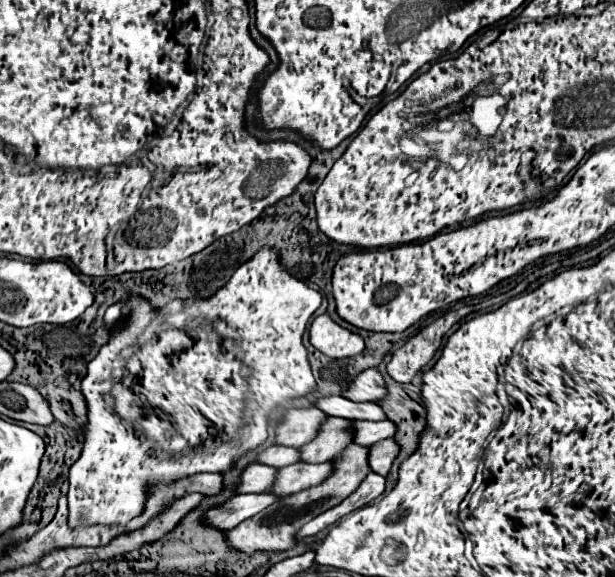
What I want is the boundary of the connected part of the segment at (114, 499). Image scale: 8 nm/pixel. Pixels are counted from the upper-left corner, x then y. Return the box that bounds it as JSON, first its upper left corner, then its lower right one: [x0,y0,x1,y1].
[67,248,323,528]

